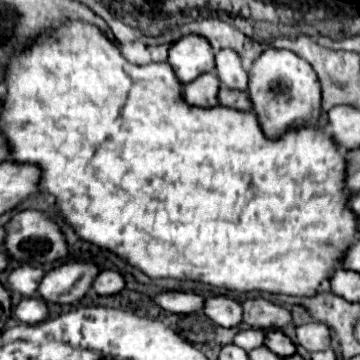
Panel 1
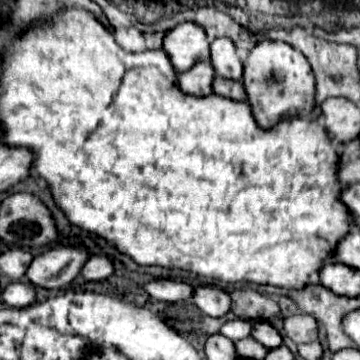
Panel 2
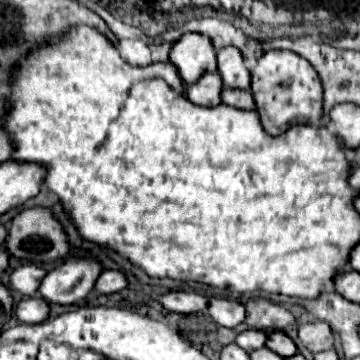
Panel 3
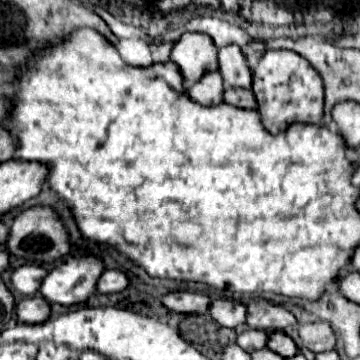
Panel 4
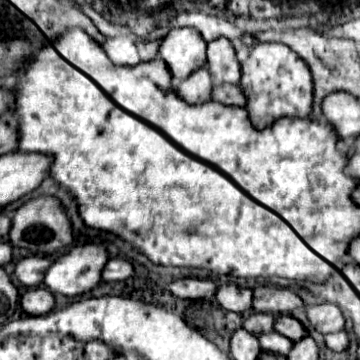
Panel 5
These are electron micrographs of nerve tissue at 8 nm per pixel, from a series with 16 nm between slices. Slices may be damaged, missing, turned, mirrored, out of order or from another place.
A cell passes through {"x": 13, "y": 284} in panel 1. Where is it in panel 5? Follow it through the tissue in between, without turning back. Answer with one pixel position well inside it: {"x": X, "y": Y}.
{"x": 30, "y": 272}

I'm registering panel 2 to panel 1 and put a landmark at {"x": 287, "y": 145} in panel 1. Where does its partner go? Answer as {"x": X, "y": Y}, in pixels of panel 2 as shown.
{"x": 279, "y": 136}

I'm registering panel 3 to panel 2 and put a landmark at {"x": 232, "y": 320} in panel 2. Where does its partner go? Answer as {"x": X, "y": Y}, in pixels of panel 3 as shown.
{"x": 245, "y": 330}

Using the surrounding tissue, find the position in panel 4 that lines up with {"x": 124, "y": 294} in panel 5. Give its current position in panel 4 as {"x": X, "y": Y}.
{"x": 120, "y": 305}

